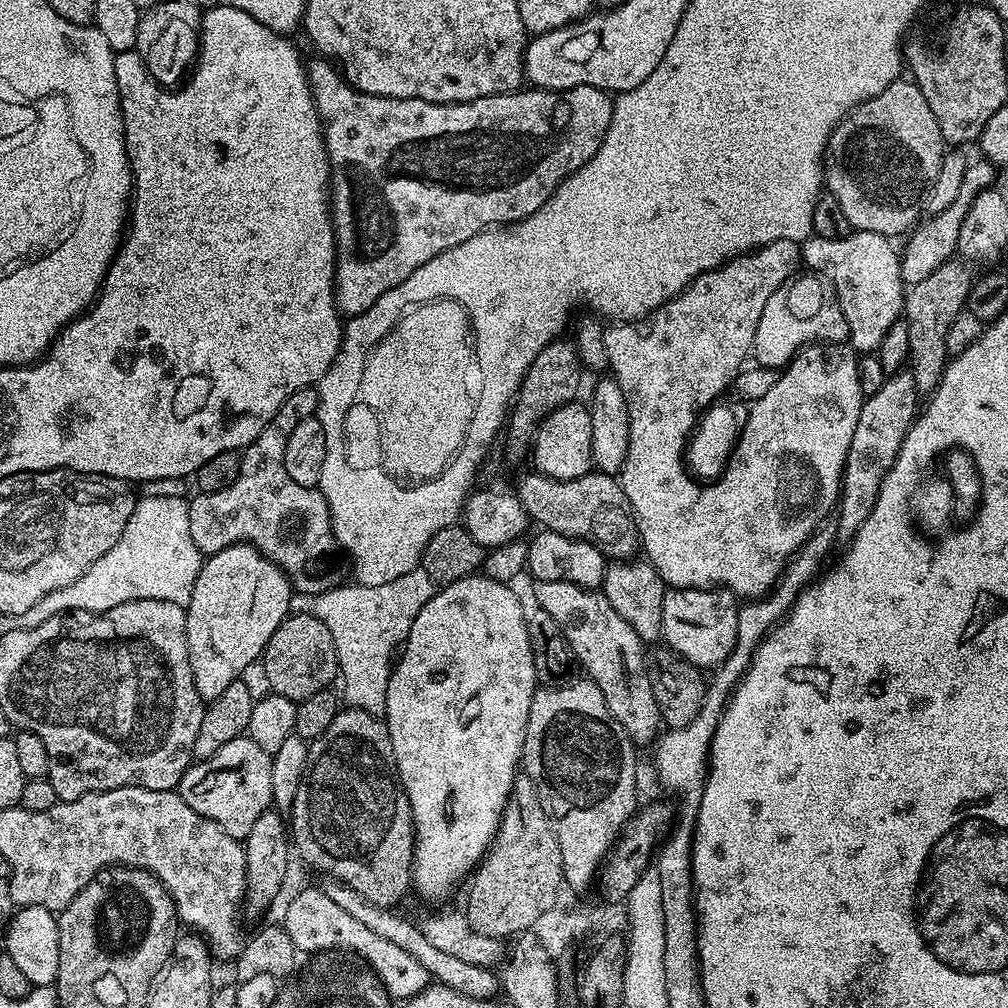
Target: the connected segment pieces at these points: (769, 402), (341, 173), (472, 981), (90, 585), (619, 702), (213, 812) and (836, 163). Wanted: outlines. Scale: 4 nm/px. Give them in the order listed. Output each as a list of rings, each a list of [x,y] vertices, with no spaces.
[[[797,241],[770,242],[745,255],[735,256],[721,268],[711,268],[708,272],[702,273],[693,284],[688,285],[673,300],[666,301],[651,316],[635,322],[616,322],[605,327],[604,341],[608,355],[608,368],[618,382],[618,386],[622,386],[622,394],[626,398],[626,410],[630,414],[630,446],[626,450],[626,462],[618,474],[618,479],[630,502],[632,514],[636,518],[643,555],[648,563],[658,570],[665,585],[673,588],[727,588],[729,592],[735,592],[740,598],[763,598],[777,587],[784,569],[788,567],[788,561],[800,551],[806,538],[810,538],[812,532],[831,517],[828,516],[831,512],[833,515],[837,511],[840,490],[844,482],[846,458],[850,454],[850,442],[858,426],[860,407],[866,399],[858,386],[857,353],[853,352],[847,343],[813,343],[796,353],[790,361],[788,376],[784,376],[784,380],[780,380],[780,384],[776,384],[776,388],[772,388],[772,392],[768,392],[768,396],[760,400],[760,408],[752,412],[752,424],[748,424],[748,432],[744,432],[744,444],[740,444],[740,452],[736,452],[736,460],[732,460],[732,472],[728,472],[728,480],[724,480],[720,488],[708,488],[708,492],[700,492],[700,488],[692,488],[692,484],[684,480],[684,472],[680,472],[680,460],[676,460],[676,456],[680,456],[680,440],[684,440],[684,432],[688,432],[688,424],[692,424],[692,412],[696,412],[696,408],[700,408],[704,400],[712,400],[712,396],[716,396],[718,385],[724,384],[724,380],[732,376],[732,368],[736,368],[736,364],[740,364],[740,359],[746,358],[753,351],[755,331],[758,329],[766,300],[787,280],[797,275],[801,264],[802,248]]]
[[[316,58],[313,64],[307,65],[308,83],[312,86],[312,97],[316,103],[316,113],[324,130],[324,145],[328,151],[328,167],[330,169],[330,211],[332,214],[332,229],[336,235],[336,307],[345,317],[351,318],[370,310],[386,290],[394,290],[418,266],[430,262],[438,254],[448,248],[458,246],[479,232],[491,229],[493,226],[515,224],[534,214],[554,194],[556,187],[565,178],[572,175],[602,146],[606,130],[612,121],[613,97],[594,86],[578,86],[567,88],[565,92],[549,92],[543,88],[532,88],[504,92],[501,96],[487,96],[471,100],[465,104],[431,104],[425,100],[407,100],[406,98],[386,98],[361,92],[347,79],[343,80],[327,59]]]
[[[329,879],[327,883],[323,885],[322,889],[335,905],[342,906],[342,909],[346,910],[351,917],[358,918],[367,929],[371,929],[372,933],[378,934],[379,937],[394,942],[400,949],[406,950],[411,957],[416,958],[426,968],[432,975],[433,981],[466,994],[467,997],[482,998],[483,1000],[491,1000],[499,993],[499,977],[491,967],[462,962],[462,958],[454,958],[454,954],[446,954],[443,950],[437,950],[427,941],[426,936],[420,932],[415,923],[411,924],[402,916],[395,916],[392,908],[382,908],[374,902],[362,898],[360,894],[350,890],[338,880]]]
[[[148,496],[137,499],[134,514],[122,538],[70,586],[46,594],[26,614],[18,617],[21,628],[33,628],[61,612],[105,612],[131,600],[165,600],[187,606],[200,573],[202,554],[190,538],[190,516],[185,497]]]
[[[541,580],[535,585],[535,607],[546,610],[568,639],[577,665],[585,668],[587,679],[593,680],[610,706],[610,714],[626,730],[633,744],[651,745],[657,739],[662,728],[660,711],[650,686],[646,648],[634,634],[630,624],[610,606],[603,591],[595,588],[583,588],[574,582],[550,582]]]
[[[247,735],[236,736],[209,760],[193,763],[182,774],[178,789],[186,806],[222,826],[226,834],[243,842],[254,822],[273,807],[270,772],[272,757]]]
[[[898,78],[890,86],[886,86],[886,90],[882,90],[882,94],[874,94],[874,98],[863,100],[858,107],[853,108],[841,120],[840,125],[832,131],[832,137],[824,151],[824,183],[827,195],[838,198],[838,206],[842,206],[842,214],[846,214],[849,229],[896,238],[899,232],[907,233],[925,215],[926,198],[930,198],[930,190],[938,179],[938,166],[942,166],[945,151],[946,145],[938,130],[938,122],[934,122],[934,113],[930,110],[930,105],[926,103],[926,98],[922,98],[922,90],[911,79]]]

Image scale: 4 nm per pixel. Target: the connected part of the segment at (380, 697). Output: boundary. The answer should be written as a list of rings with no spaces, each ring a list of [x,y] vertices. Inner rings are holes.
[[[421,566],[410,570],[410,574],[402,574],[402,578],[394,578],[394,582],[386,582],[386,586],[344,582],[325,592],[296,592],[293,595],[291,611],[311,612],[326,622],[326,630],[330,630],[330,638],[334,638],[338,676],[341,681],[344,679],[342,700],[347,707],[366,710],[375,716],[383,713],[394,657],[410,634],[418,610],[430,602],[437,590],[438,585]]]

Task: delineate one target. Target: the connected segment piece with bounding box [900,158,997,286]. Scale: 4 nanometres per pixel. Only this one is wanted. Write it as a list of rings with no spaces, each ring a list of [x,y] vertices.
[[[973,159],[966,170],[966,178],[962,178],[958,198],[954,198],[954,202],[950,202],[950,206],[946,206],[946,210],[942,210],[942,214],[928,216],[927,219],[917,223],[911,229],[910,235],[907,237],[909,240],[905,242],[904,248],[902,244],[900,252],[900,269],[905,285],[911,286],[922,282],[922,278],[934,274],[934,270],[938,270],[938,266],[942,266],[947,260],[953,259],[957,255],[958,230],[962,230],[962,222],[966,218],[974,198],[984,189],[993,187],[992,179],[995,178],[996,172],[997,169],[987,160]]]

